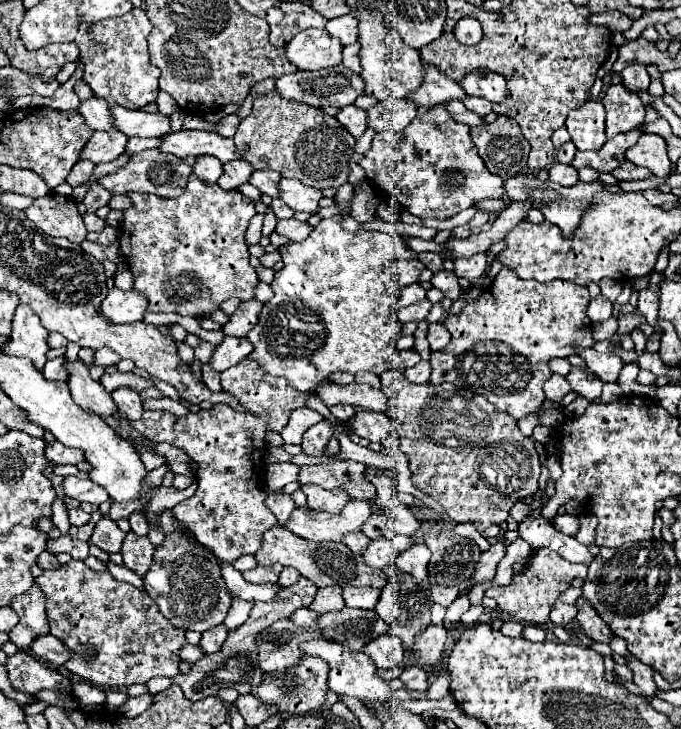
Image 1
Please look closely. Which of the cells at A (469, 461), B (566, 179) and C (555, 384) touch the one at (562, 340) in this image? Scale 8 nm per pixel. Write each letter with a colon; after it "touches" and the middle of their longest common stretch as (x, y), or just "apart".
A: touches (476, 393)
B: apart
C: touches (543, 388)

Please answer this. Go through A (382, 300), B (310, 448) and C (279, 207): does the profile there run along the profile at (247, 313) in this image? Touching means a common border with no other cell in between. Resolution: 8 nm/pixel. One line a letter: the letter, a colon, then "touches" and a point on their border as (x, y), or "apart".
A: touches (257, 321)
B: apart
C: apart

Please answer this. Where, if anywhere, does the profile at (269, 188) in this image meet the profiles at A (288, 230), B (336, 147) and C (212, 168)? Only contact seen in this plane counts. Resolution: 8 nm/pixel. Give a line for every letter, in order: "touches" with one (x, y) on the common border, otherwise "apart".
A: apart
B: touches (270, 169)
C: apart

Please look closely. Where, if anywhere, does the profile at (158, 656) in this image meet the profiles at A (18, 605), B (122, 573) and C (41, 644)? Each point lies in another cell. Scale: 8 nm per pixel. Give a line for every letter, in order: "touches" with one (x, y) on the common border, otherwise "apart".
A: touches (44, 605)
B: touches (124, 581)
C: touches (63, 643)

